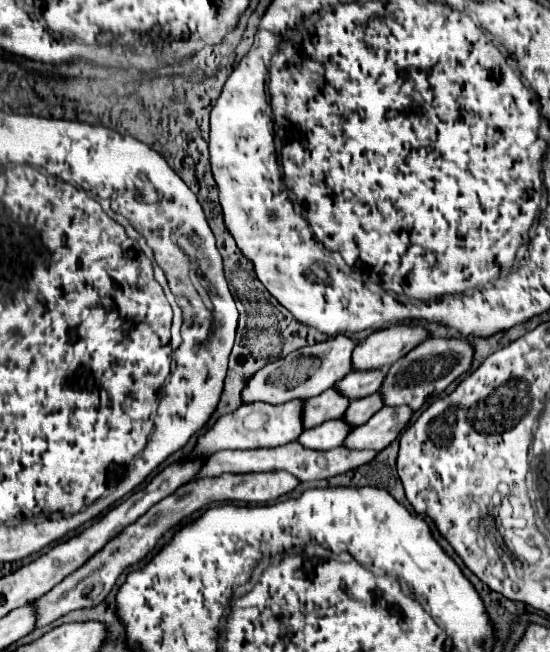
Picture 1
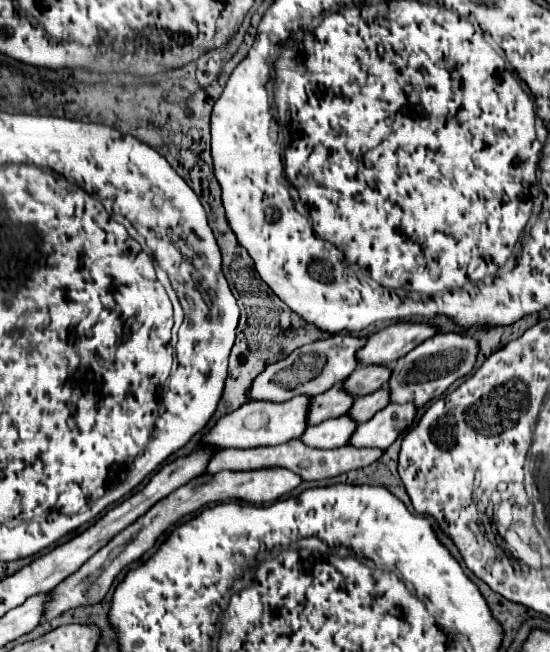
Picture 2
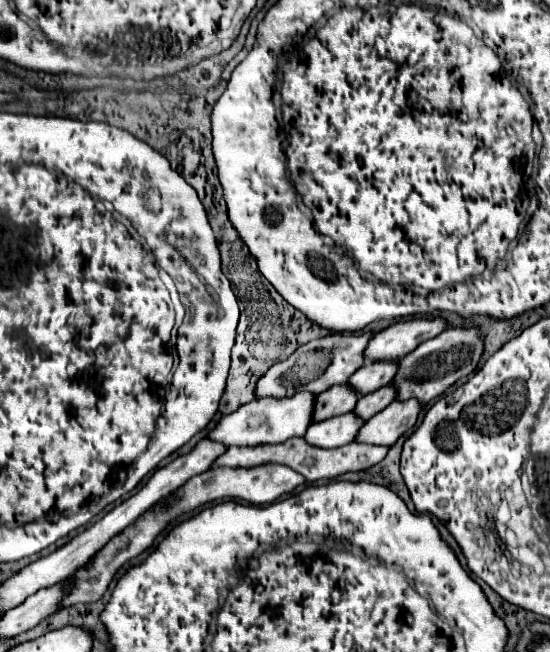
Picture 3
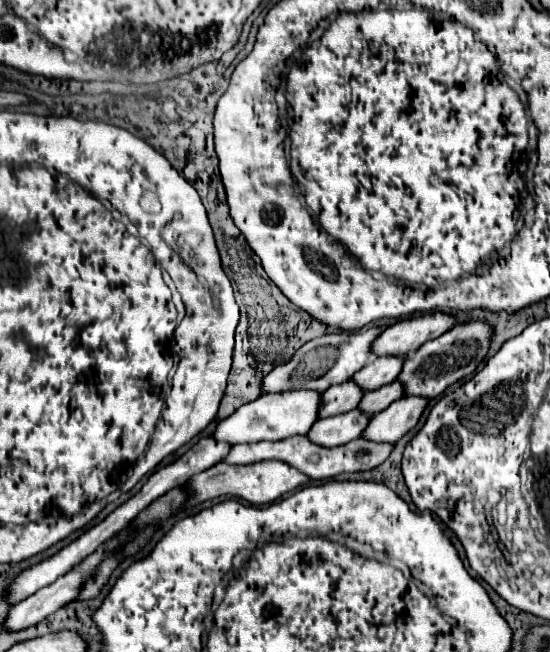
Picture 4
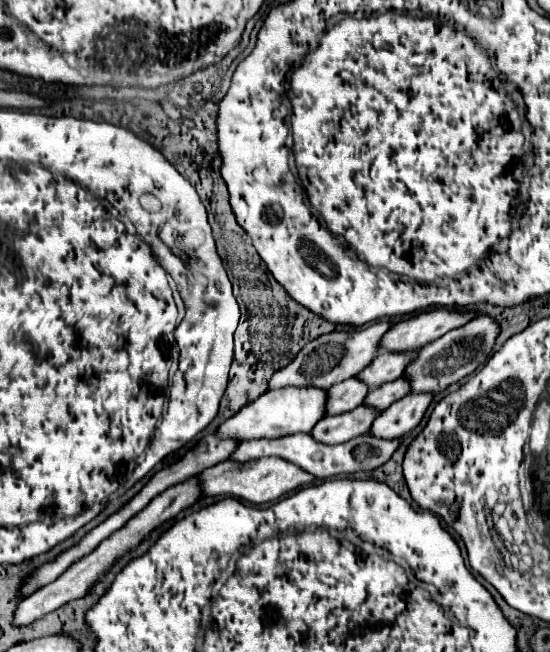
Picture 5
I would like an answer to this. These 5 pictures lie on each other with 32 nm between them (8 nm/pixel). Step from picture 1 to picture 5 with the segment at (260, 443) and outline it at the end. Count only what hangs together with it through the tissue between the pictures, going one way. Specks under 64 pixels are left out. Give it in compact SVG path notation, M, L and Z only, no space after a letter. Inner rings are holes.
M302 386L302 388L278 388L264 392L258 400L244 406L238 414L234 414L230 420L226 420L220 428L220 436L230 436L242 440L252 438L280 438L296 432L310 432L324 416L326 416L326 402L328 392L316 386Z

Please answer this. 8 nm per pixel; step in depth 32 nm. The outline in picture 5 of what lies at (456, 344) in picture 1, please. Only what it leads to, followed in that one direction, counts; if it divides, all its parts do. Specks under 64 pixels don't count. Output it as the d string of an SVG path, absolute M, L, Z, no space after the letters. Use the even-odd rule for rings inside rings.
M478 316L466 326L450 330L436 342L426 344L416 354L410 368L406 368L406 376L412 376L412 392L442 392L446 386L470 376L476 372L484 360L492 354L496 338L500 336L500 324L492 316Z

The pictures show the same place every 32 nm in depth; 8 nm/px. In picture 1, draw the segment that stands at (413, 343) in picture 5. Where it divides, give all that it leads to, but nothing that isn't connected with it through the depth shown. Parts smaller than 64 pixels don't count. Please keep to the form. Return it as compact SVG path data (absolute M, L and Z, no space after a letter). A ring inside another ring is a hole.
M394 324L370 334L354 352L354 370L390 368L398 358L428 338L428 330L412 324Z

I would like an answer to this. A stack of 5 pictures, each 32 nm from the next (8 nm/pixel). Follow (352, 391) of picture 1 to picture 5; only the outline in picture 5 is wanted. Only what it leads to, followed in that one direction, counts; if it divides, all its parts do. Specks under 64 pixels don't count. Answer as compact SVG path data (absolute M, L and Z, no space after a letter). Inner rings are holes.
M380 352L380 356L376 356L368 368L364 368L360 380L368 380L372 388L378 388L380 384L400 378L412 360L414 354L410 352Z

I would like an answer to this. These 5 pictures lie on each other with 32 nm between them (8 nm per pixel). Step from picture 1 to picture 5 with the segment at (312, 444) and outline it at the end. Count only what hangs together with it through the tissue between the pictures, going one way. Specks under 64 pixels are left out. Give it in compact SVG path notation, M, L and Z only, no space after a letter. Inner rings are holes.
M360 404L350 412L324 416L324 420L320 420L320 424L316 424L316 428L310 434L314 434L316 440L324 444L340 444L344 440L352 440L352 436L366 434L378 416L380 416L378 408Z

